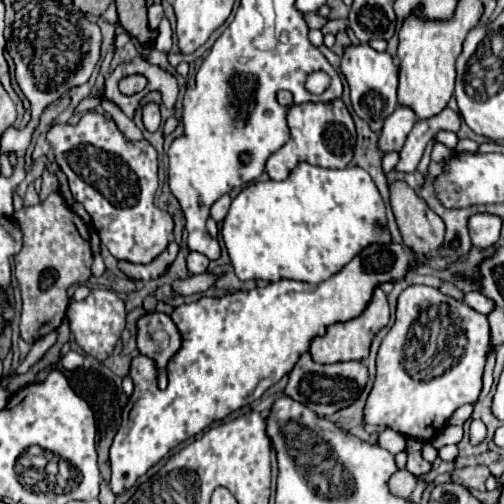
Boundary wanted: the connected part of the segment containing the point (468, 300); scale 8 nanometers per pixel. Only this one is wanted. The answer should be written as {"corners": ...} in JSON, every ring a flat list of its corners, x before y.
{"corners":[[467,292,465,294,465,298,463,298,463,302,469,306,469,308,473,308,473,310,477,310,477,312,481,312,481,314,487,314,487,312,491,312,491,308,493,308,493,304,491,304,491,300,487,300,481,292]]}

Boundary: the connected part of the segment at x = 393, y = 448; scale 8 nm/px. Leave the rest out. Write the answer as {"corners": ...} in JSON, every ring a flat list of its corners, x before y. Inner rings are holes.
{"corners":[[385,428,383,432,379,432,379,440,377,440,377,444,379,444,381,448,389,450,391,454,397,454,397,452,405,450,407,440,405,440,403,434,399,434,399,432,391,430,391,428]]}

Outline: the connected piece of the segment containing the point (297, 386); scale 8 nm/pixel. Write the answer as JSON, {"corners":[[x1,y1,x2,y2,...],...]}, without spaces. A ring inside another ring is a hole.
{"corners":[[309,352,301,354,301,358,297,360,297,364,293,366,293,370,289,372,289,382,285,386,285,394,293,400,297,400,299,404,311,408,315,414,319,416,327,416,327,414,335,414,337,410,349,406,355,396,361,394,361,390,367,384,367,368,361,362,335,362,335,364,319,364,311,358]]}

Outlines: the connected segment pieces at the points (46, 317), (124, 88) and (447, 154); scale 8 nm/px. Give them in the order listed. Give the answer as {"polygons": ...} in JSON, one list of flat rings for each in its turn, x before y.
{"polygons":[[[59,192,51,194,39,206,17,210,13,214,13,220,23,234,23,248,15,256,15,278,23,296,19,332,25,342,33,344,51,330,59,328,69,304,67,290,73,284,85,284,91,278,93,254,89,246,87,226,65,204]],[[141,75,127,76,119,83,119,89,123,94,135,94,141,92,147,85,147,79]],[[435,144,433,146,433,152,431,152,431,160,433,162,445,162,445,160,449,160,449,158,453,158,455,156,455,152,451,150,451,148,447,148,445,144]]]}

